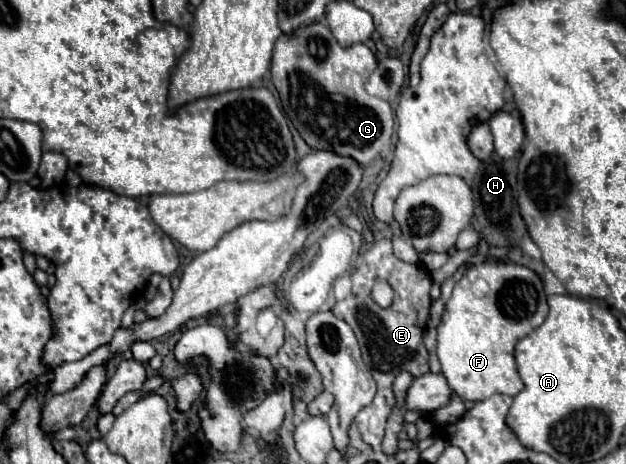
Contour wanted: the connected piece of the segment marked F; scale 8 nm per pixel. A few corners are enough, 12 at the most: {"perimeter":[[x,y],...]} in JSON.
{"perimeter":[[469,267],[437,327],[463,401],[523,389],[515,343],[545,321],[543,281]]}

